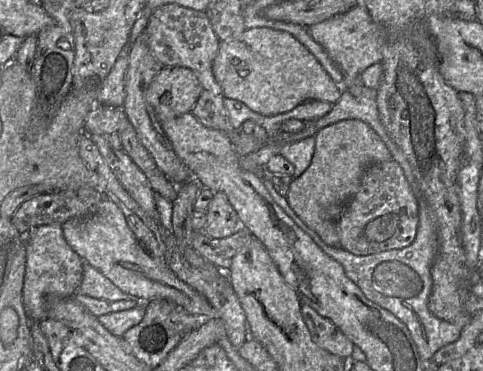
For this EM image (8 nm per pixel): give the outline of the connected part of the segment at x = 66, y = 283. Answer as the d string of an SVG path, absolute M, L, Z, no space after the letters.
M42 225L30 233L25 243L22 300L28 320L40 322L47 318L45 297L47 295L72 297L82 280L82 267L85 262L65 240L61 226Z

